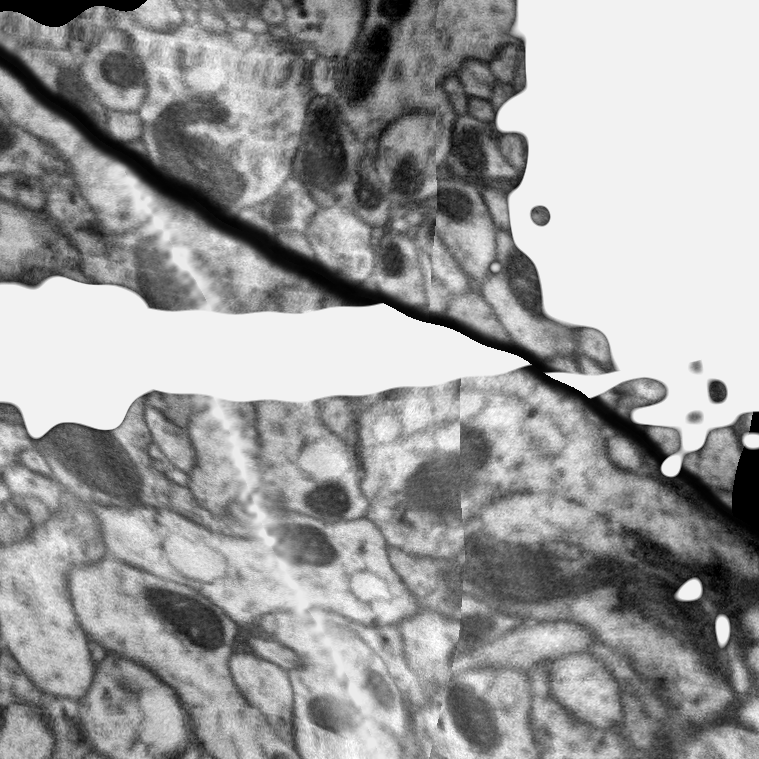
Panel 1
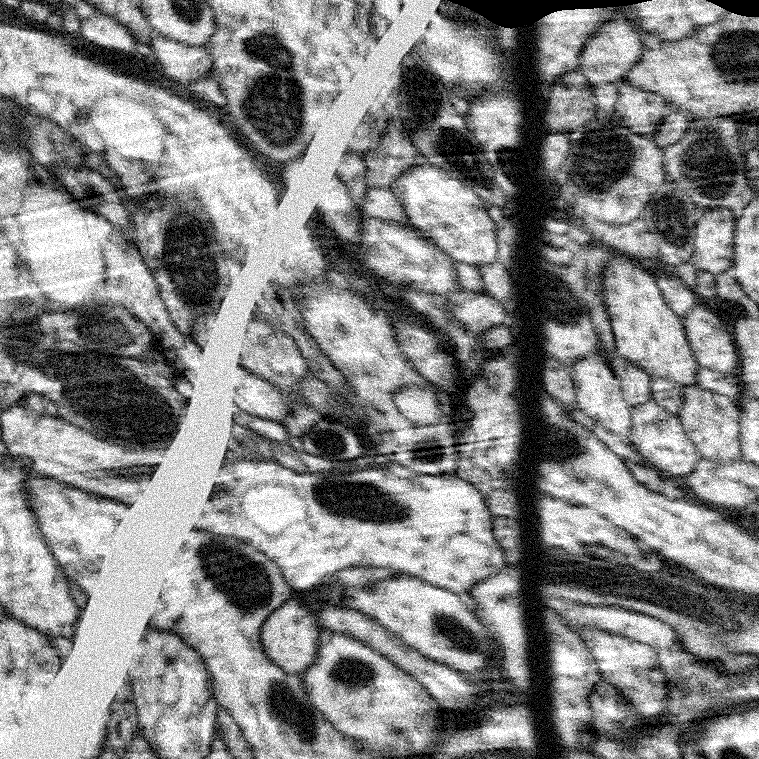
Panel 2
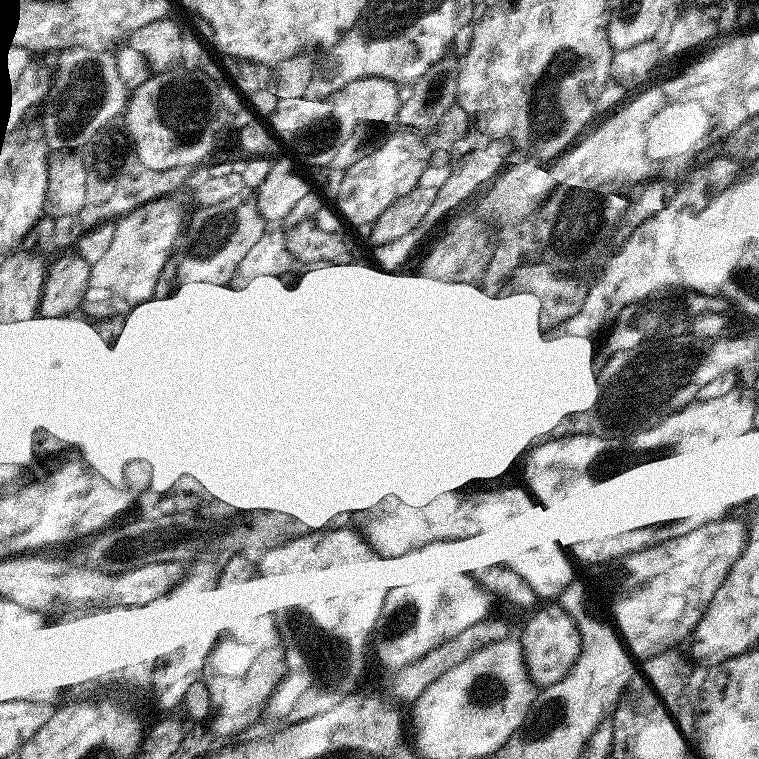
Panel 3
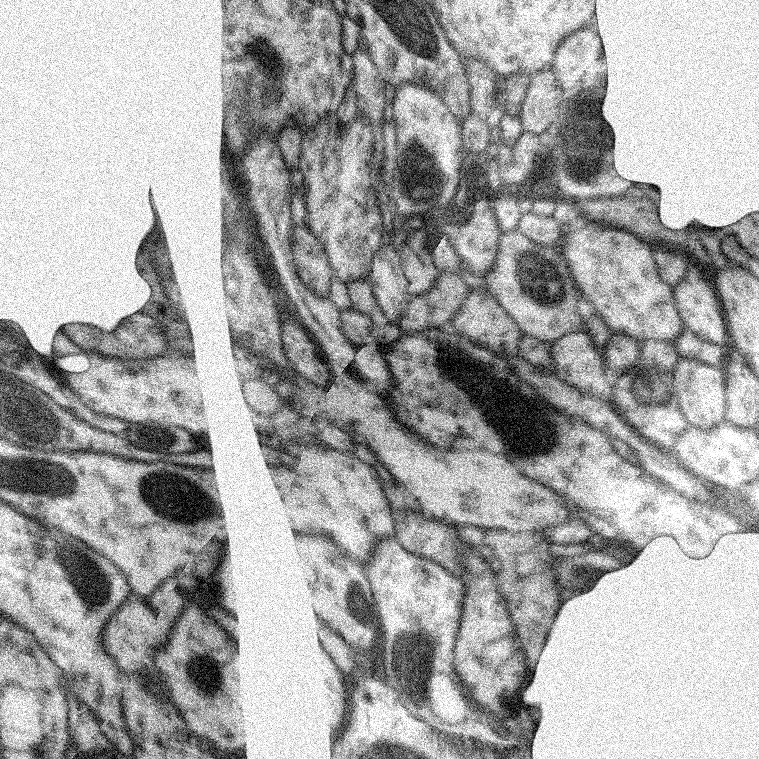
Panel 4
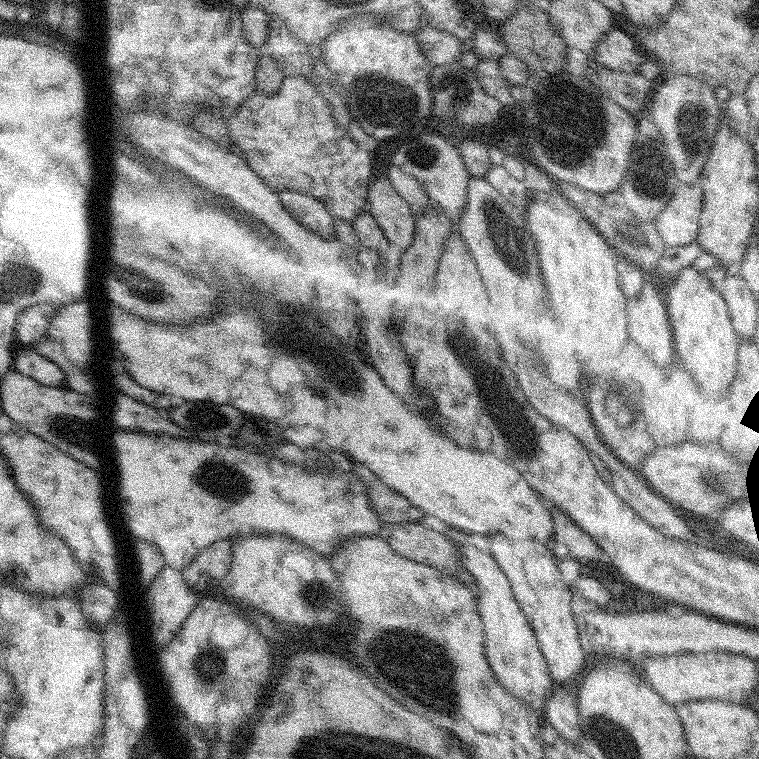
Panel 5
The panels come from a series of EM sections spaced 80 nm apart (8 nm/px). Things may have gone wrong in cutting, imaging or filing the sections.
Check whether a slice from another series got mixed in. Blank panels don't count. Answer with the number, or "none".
none

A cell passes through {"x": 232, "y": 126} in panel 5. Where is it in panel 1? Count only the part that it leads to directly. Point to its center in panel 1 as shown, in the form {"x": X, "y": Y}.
{"x": 343, "y": 247}

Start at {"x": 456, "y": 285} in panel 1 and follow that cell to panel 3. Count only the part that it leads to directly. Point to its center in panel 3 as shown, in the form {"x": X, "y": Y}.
{"x": 308, "y": 205}

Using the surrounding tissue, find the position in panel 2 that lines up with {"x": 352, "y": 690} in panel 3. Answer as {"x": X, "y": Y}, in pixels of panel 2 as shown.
{"x": 504, "y": 688}

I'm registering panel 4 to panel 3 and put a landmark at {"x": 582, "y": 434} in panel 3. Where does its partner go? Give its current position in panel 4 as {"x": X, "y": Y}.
{"x": 81, "y": 450}

